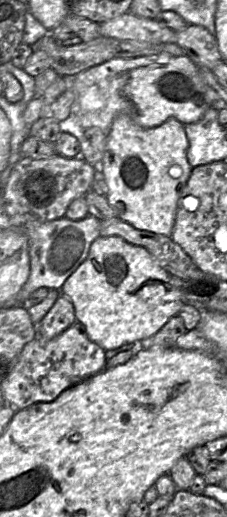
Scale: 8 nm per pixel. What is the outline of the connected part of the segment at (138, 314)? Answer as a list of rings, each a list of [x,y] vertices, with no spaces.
[[[99,236],[91,244],[86,260],[66,280],[61,295],[74,305],[75,316],[82,323],[88,338],[105,351],[125,344],[140,343],[155,335],[181,308],[186,305],[182,292],[170,282],[170,274],[143,247],[126,242],[117,236]]]

